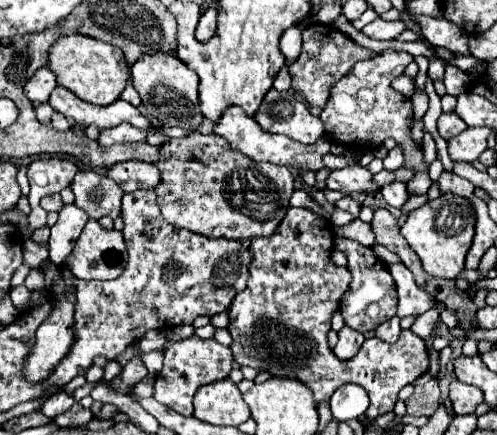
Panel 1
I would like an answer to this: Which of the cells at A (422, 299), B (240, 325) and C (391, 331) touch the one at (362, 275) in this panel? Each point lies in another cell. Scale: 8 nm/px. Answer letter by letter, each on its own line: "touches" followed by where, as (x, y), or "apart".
A: touches (395, 286)
B: touches (348, 286)
C: touches (385, 321)

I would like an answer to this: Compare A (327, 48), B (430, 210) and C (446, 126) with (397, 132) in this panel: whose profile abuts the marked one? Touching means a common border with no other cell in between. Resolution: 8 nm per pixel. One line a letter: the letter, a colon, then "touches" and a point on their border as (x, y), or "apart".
A: touches (344, 75)
B: apart
C: apart

